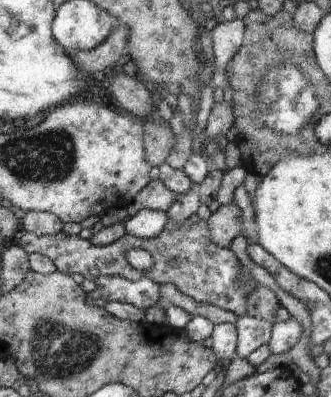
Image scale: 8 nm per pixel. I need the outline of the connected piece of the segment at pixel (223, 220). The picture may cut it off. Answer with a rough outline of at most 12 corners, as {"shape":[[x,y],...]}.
{"shape":[[236,203],[217,205],[208,218],[212,241],[229,249],[242,232]]}

